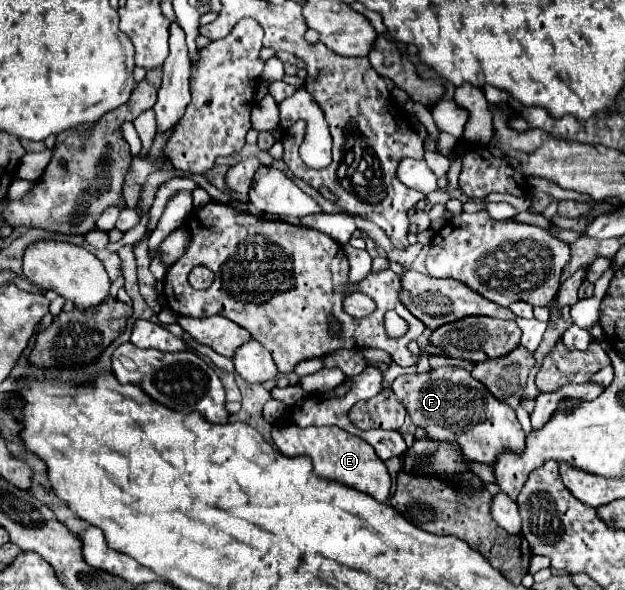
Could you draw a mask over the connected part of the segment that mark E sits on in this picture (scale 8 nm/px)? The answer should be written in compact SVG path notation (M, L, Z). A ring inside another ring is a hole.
M293 423L273 425L271 437L273 437L273 443L277 445L279 453L283 453L285 457L309 455L313 459L313 467L319 477L339 481L347 487L353 487L361 493L371 495L373 499L377 499L381 503L389 499L391 477L387 473L385 463L379 459L379 455L367 441L363 441L355 435L349 435L347 431L343 431L339 427L305 427L303 429Z

